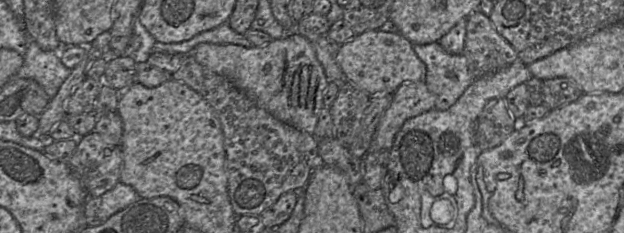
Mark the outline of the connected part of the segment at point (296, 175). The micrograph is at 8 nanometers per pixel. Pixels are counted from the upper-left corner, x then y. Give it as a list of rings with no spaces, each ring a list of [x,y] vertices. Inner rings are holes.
[[[185,55],[172,79],[187,84],[198,92],[214,109],[224,137],[228,193],[233,211],[241,215],[259,216],[274,205],[285,193],[306,186],[313,169],[319,164],[318,139],[313,134],[297,129],[273,117],[258,107],[225,77],[199,64],[192,55]]]

